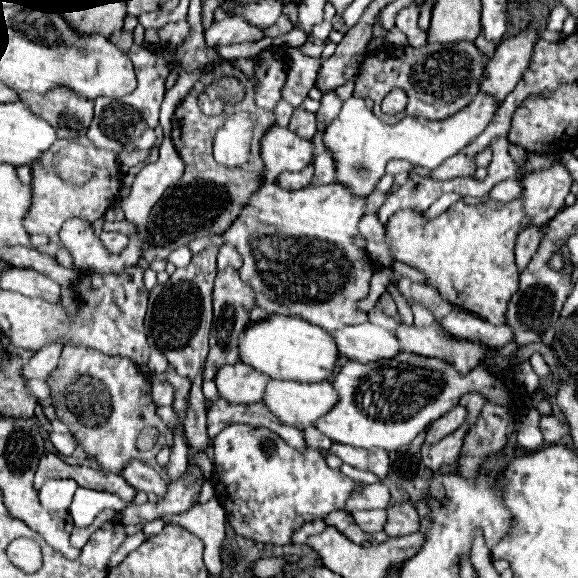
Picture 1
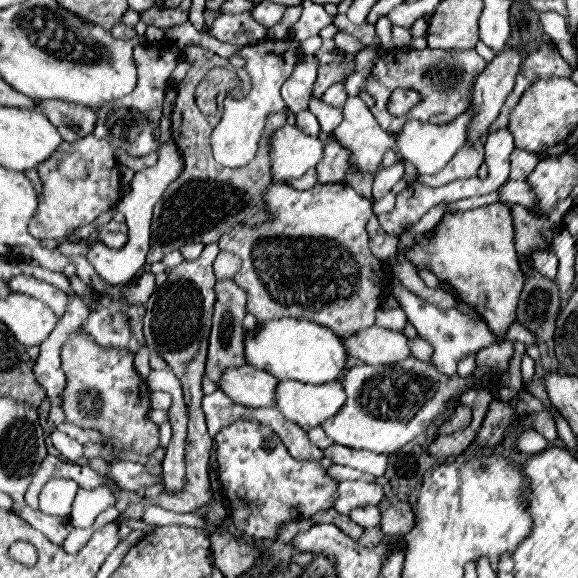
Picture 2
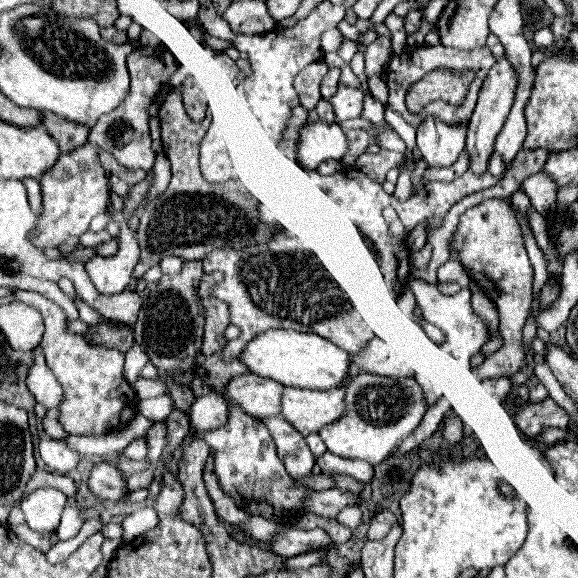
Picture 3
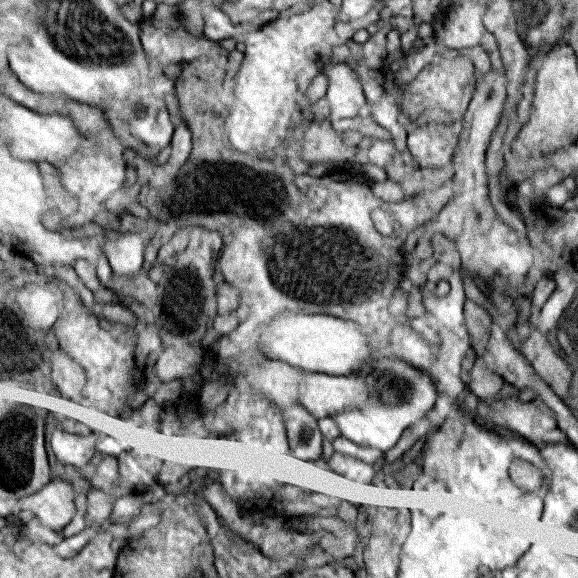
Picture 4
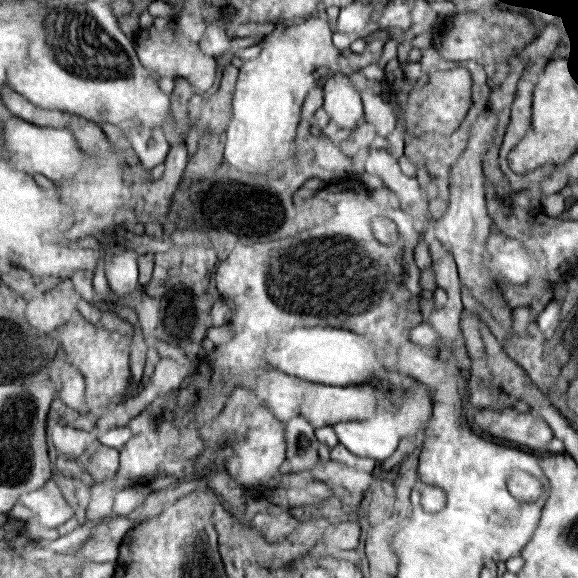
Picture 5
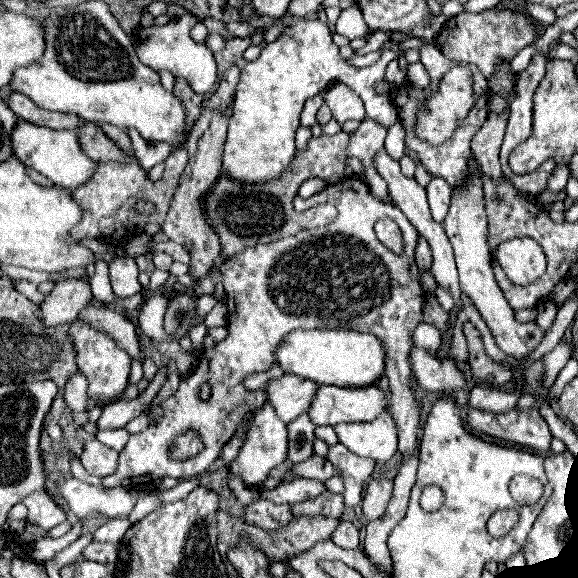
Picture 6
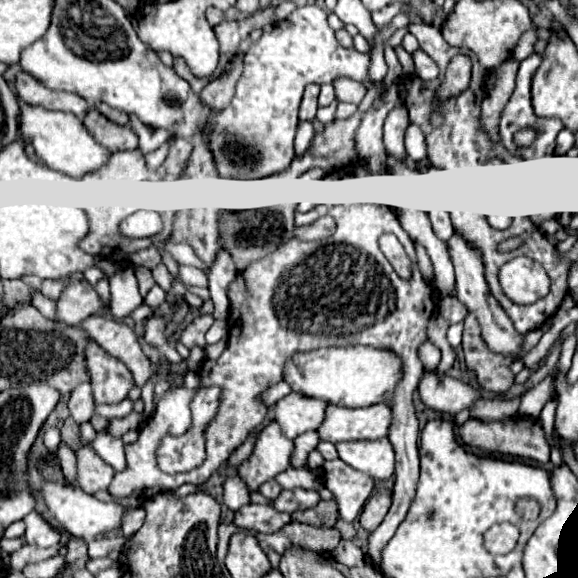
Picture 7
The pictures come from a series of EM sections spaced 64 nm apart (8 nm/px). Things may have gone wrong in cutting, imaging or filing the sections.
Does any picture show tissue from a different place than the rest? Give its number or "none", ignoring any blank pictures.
none

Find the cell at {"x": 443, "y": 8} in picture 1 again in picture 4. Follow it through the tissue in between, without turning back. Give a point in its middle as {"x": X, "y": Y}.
{"x": 459, "y": 25}

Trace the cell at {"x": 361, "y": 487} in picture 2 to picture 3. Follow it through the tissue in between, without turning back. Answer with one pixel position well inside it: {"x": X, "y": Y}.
{"x": 327, "y": 504}

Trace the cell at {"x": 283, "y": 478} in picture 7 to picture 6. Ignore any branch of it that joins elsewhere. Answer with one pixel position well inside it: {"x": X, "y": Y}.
{"x": 315, "y": 468}

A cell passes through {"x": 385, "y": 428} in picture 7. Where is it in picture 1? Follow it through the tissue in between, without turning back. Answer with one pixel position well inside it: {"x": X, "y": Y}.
{"x": 297, "y": 404}

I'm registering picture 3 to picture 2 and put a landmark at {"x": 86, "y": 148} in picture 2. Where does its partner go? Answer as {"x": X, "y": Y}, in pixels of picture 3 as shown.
{"x": 77, "y": 155}

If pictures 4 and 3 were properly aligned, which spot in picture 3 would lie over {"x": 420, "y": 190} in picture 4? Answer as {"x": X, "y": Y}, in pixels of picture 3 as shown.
{"x": 429, "y": 189}

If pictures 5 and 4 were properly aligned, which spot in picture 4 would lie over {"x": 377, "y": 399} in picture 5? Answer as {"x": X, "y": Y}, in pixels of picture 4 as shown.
{"x": 380, "y": 389}

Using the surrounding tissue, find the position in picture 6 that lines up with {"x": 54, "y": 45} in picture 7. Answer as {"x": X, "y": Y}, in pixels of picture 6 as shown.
{"x": 55, "y": 69}

